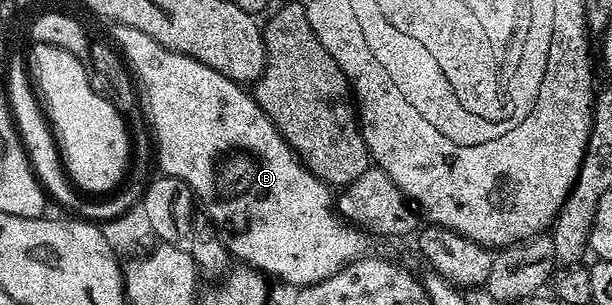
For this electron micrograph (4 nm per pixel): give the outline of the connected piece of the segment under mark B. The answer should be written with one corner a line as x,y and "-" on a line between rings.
116,25
114,30
114,45
126,63
131,77
134,79
138,97
140,99
147,98
147,114
151,117
149,130
154,138
153,150
157,155
157,166
159,162
160,168
163,169
160,171
162,171
166,177
180,178
181,181
186,182
191,193
195,195
196,203
202,207
212,224
221,232
222,237
225,239
227,250
229,250
236,259
239,257
240,259
238,259
238,261
240,263
246,264
252,269
259,271
260,274
264,276
280,278
281,281
288,282
289,285
295,286
294,288
302,288
312,286
321,280
325,280
329,276
333,276
341,268
348,266
350,262
355,262
368,253
368,235
364,233
360,227
340,217
337,213
337,198
333,193
332,187
328,186
326,182
322,182
312,170
308,170
307,167
304,166
303,161
299,159
299,155
291,149
290,144
277,132
277,128
269,120
269,116
255,103
254,97
252,97
248,91
247,94
243,91
246,89
244,89
240,83
233,81
231,78
226,78
221,72
217,72
213,68
201,64
195,58
191,58
187,54
179,54
175,50
159,46
157,40
153,40
153,36
145,36
145,32
137,32
137,28

